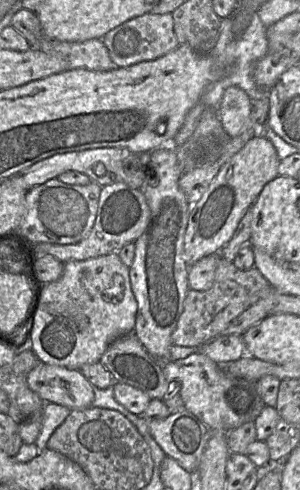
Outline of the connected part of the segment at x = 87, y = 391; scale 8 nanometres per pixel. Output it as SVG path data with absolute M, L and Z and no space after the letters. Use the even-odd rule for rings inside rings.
M40 362L27 375L27 383L45 402L71 410L91 407L94 386L80 370Z

